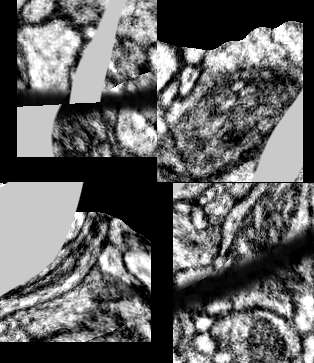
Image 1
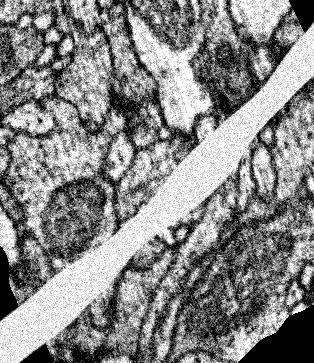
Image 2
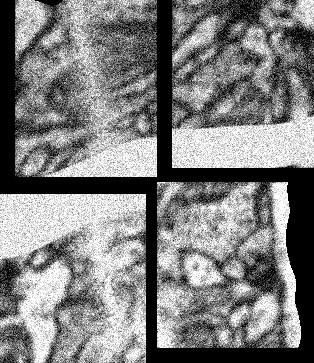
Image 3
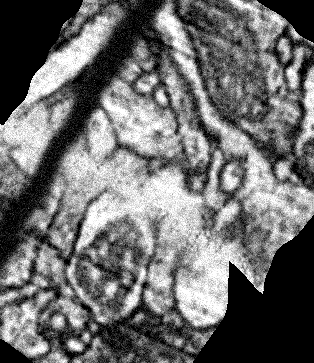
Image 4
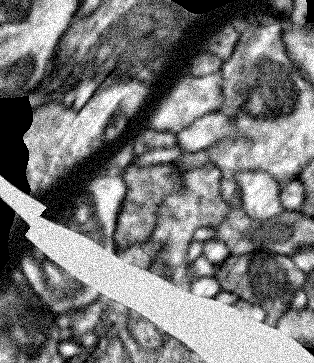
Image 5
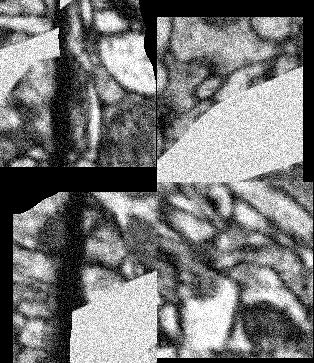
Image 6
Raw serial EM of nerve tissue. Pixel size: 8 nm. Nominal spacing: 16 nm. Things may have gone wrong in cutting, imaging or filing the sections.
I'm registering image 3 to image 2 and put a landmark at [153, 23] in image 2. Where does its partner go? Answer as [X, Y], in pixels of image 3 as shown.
[25, 356]

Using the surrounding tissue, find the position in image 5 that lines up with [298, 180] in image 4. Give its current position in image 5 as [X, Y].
[64, 97]

